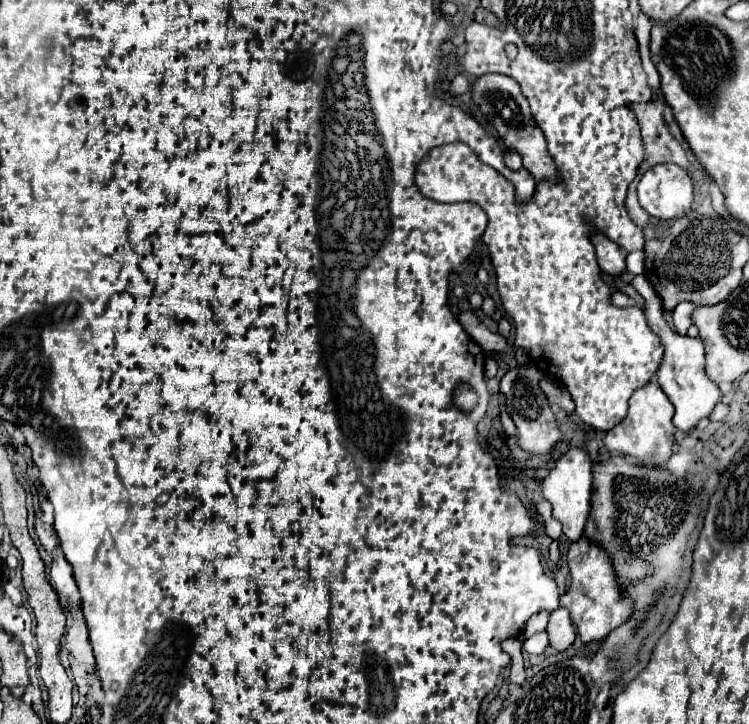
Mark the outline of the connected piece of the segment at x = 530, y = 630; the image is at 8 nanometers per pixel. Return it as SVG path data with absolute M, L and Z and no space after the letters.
M534 615L528 623L526 623L526 629L524 629L524 637L530 637L538 631L544 631L546 629L546 623L548 623L548 615Z

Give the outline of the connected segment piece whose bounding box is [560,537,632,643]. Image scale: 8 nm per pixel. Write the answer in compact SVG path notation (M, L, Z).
M580 537L578 543L570 545L568 567L570 567L570 577L572 577L570 591L560 597L560 605L570 611L570 617L578 633L582 635L584 643L600 641L632 613L632 605L620 593L608 555L600 547L594 547L586 537Z

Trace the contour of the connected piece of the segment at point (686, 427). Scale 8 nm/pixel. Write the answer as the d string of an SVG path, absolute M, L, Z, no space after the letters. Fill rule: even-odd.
M636 275L630 283L644 299L644 315L646 315L646 321L650 325L650 329L660 337L662 345L664 345L664 359L662 359L662 365L656 373L656 379L658 379L658 385L662 387L662 391L668 395L668 399L672 401L674 405L674 417L672 417L672 423L678 431L692 431L700 419L706 419L712 409L716 407L716 403L720 401L722 397L722 391L720 387L710 381L710 377L706 377L706 359L704 359L704 345L702 345L702 339L690 339L686 335L678 335L676 331L672 331L668 327L668 323L660 317L662 315L662 303L660 303L660 297L654 293L654 287L646 281L644 275Z

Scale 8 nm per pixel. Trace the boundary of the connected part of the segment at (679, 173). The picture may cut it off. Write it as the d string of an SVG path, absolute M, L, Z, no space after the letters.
M656 165L638 183L642 209L658 219L678 219L690 213L694 199L692 179L678 165Z

